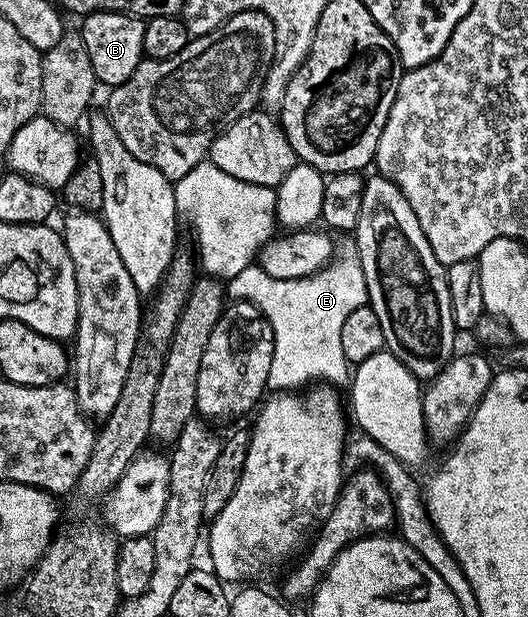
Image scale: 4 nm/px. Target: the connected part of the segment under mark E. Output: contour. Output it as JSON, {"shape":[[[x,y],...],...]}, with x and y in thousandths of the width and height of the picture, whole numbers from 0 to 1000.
{"shape":[[[659,402],[659,405],[648,407],[646,412],[642,407],[642,410],[638,410],[634,413],[634,417],[631,417],[627,426],[623,429],[616,431],[612,438],[602,439],[600,444],[593,444],[589,451],[561,451],[561,452],[557,452],[553,457],[544,459],[542,470],[547,470],[545,483],[523,483],[515,489],[517,499],[523,502],[530,502],[530,504],[525,506],[523,515],[521,515],[521,509],[519,509],[519,514],[513,517],[515,536],[519,538],[519,583],[511,583],[511,609],[508,611],[509,627],[513,627],[513,630],[517,634],[523,634],[523,635],[545,635],[545,634],[551,634],[555,629],[568,629],[568,627],[561,627],[561,626],[576,626],[578,624],[576,627],[581,627],[585,622],[591,622],[591,621],[581,622],[581,619],[591,619],[597,616],[597,613],[608,613],[608,616],[614,618],[608,621],[627,622],[631,627],[644,629],[644,624],[648,624],[650,619],[653,624],[653,621],[657,621],[661,618],[661,613],[663,613],[663,588],[655,583],[655,577],[648,577],[648,524],[652,520],[655,520],[655,512],[663,512],[663,506],[670,506],[670,499],[686,499],[688,496],[697,494],[697,468],[693,467],[693,447],[686,441],[686,428],[682,426],[682,420],[676,418],[676,415],[674,415],[672,404]]]}

